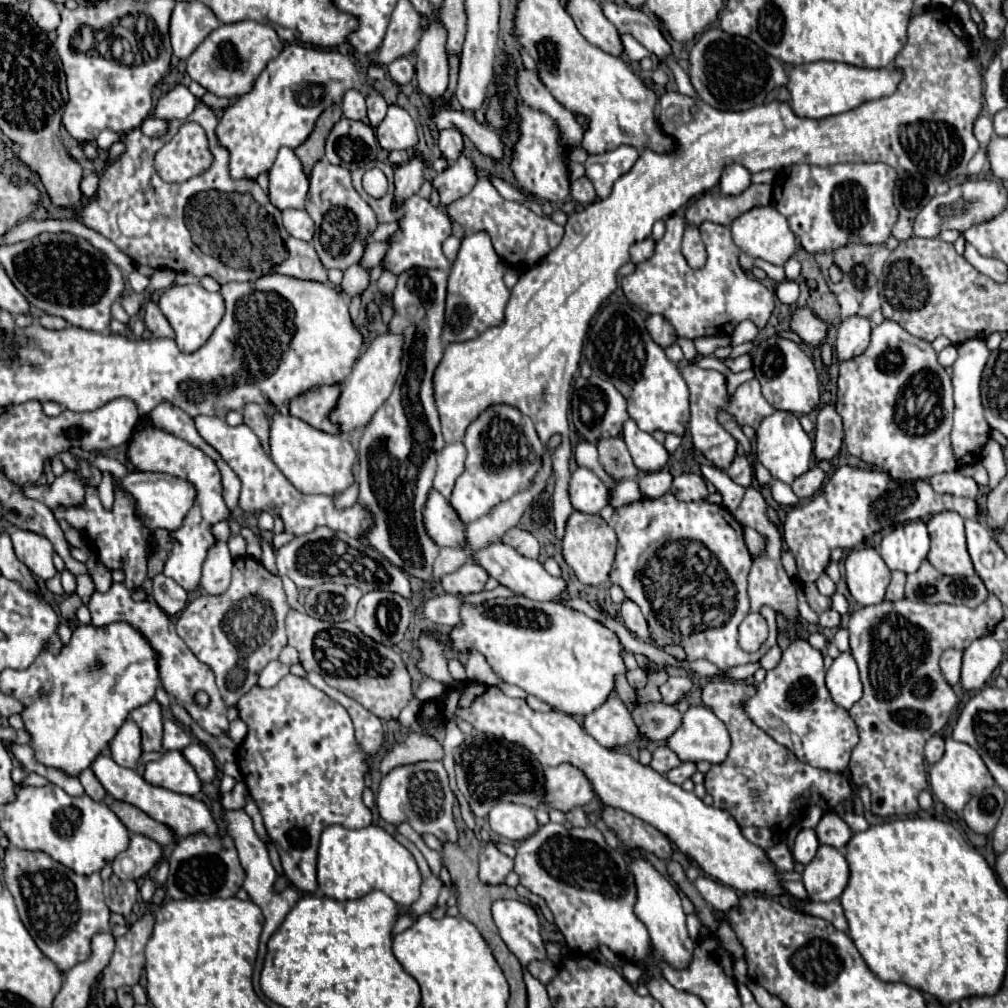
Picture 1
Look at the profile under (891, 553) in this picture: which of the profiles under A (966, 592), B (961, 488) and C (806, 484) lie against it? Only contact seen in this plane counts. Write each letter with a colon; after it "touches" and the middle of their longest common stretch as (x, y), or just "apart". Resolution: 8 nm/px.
A: touches (917, 569)
B: apart
C: apart

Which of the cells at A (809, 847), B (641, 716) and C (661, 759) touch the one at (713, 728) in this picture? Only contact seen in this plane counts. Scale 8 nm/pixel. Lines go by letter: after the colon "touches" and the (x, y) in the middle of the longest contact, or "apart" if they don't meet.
A: apart
B: touches (674, 730)
C: touches (674, 752)

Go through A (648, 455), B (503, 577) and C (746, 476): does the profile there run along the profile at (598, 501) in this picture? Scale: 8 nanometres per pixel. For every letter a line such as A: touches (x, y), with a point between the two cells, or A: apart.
A: apart
B: apart
C: apart

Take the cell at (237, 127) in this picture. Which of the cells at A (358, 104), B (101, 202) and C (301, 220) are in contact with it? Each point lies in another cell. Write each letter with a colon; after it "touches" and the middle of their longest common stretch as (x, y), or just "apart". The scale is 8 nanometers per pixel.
A: touches (349, 89)
B: touches (228, 155)
C: apart

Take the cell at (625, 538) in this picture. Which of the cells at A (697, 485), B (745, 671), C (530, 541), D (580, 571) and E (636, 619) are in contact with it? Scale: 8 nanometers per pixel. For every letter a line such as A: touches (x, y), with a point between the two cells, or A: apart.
A: touches (685, 501)
B: touches (740, 665)
C: apart
D: touches (616, 549)
E: touches (644, 617)

